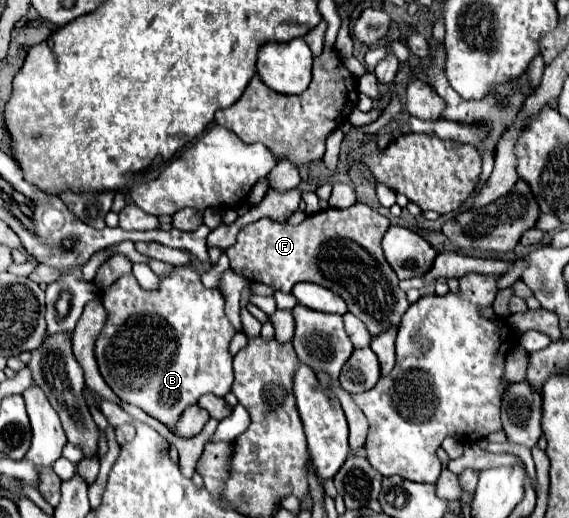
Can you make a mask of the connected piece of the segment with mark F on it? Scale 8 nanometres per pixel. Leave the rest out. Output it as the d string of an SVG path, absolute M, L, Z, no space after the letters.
M364 203L348 209L326 209L306 217L300 225L276 223L268 217L246 225L238 241L226 249L230 269L252 283L272 285L276 291L290 293L300 281L318 283L340 295L348 311L364 321L376 337L388 327L398 327L410 307L406 293L398 287L398 277L382 251L382 237L390 221Z

